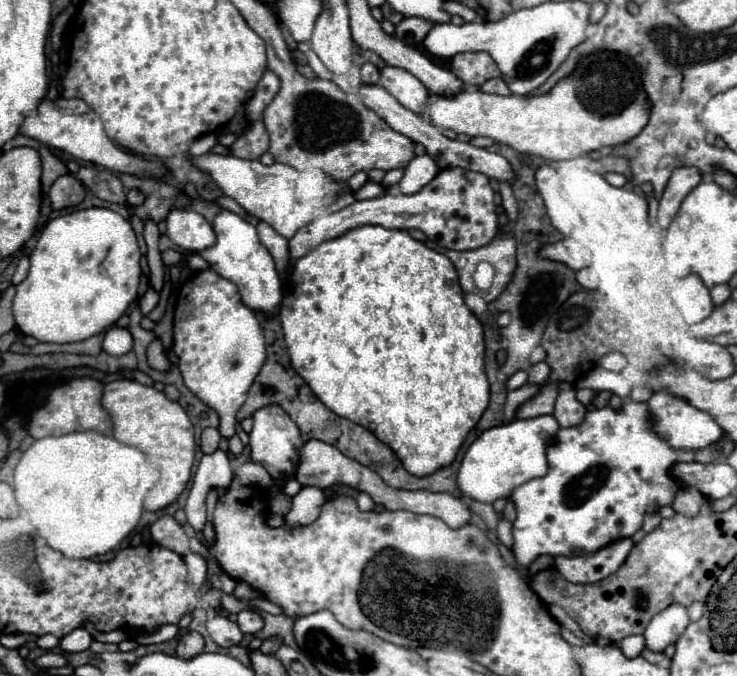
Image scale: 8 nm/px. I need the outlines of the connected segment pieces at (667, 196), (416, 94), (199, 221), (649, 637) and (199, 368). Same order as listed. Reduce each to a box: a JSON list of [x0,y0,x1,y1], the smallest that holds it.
[[657,168,701,230],[379,66,429,114],[167,210,215,252],[645,604,689,652],[173,270,265,436]]

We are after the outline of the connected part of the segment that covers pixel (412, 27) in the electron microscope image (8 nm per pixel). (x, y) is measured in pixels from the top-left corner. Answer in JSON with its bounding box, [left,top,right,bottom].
[395,18,433,46]

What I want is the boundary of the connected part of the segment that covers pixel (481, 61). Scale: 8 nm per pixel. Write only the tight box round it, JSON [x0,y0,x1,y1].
[451,52,501,86]

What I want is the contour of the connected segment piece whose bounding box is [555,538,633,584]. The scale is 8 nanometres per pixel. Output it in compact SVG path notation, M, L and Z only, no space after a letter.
M625 538L621 542L609 544L605 550L599 550L591 556L557 556L555 568L565 580L575 584L601 582L625 562L631 548L633 540Z

